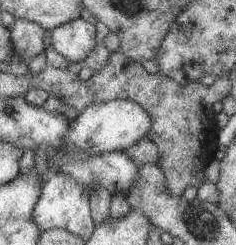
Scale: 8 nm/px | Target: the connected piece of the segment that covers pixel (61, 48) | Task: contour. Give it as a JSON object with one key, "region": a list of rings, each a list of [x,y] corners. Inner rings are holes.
{"region":[[[79,17],[51,29],[50,37],[52,47],[69,62],[86,59],[97,42],[94,26]]]}

